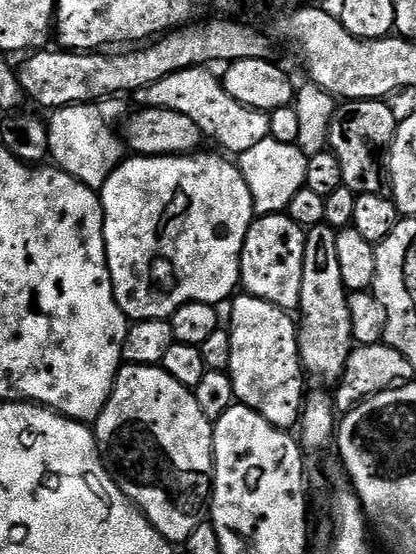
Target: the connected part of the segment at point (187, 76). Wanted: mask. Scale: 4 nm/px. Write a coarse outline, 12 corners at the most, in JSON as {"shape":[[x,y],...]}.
{"shape":[[203,66],[134,94],[176,110],[241,154],[270,138],[269,115],[236,102]]}

